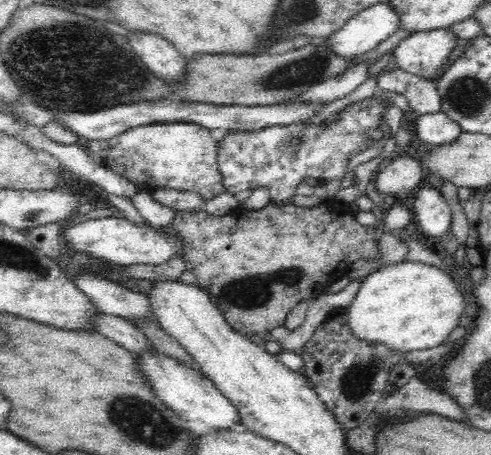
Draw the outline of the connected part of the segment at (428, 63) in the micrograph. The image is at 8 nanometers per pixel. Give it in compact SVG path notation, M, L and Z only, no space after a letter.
M448 28L410 33L391 49L389 56L408 74L434 78L459 41Z

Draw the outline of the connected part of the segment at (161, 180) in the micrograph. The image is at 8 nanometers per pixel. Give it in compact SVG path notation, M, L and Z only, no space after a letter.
M155 122L129 128L108 141L107 156L104 165L142 191L153 188L194 191L206 200L224 192L217 164L216 134L199 124Z

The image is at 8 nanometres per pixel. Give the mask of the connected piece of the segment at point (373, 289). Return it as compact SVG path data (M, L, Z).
M402 261L380 265L377 270L361 278L354 298L345 308L345 325L356 340L366 344L379 344L396 352L412 352L440 346L448 332L458 324L456 312L462 312L462 294L443 270L428 263Z

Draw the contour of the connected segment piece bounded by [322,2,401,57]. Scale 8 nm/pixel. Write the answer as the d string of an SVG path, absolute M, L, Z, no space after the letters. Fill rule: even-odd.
M387 2L366 8L324 41L338 57L357 57L370 52L401 26L401 16Z

